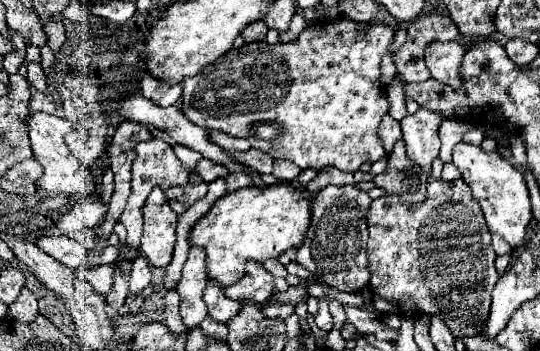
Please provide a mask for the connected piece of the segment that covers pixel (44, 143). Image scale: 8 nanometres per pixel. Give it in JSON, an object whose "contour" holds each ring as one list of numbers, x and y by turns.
{"contour":[[33,114,29,120,29,140,33,156,43,166,43,176,37,180,37,186,51,192,51,194,89,194,97,190,95,176,89,168,83,168,71,150,65,144,65,134,71,132,71,122,53,116,53,114]]}

